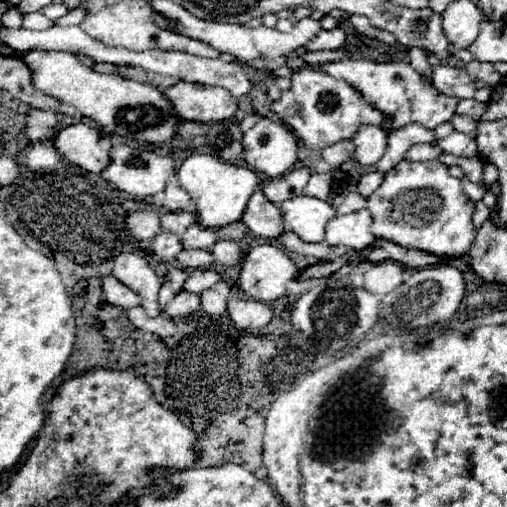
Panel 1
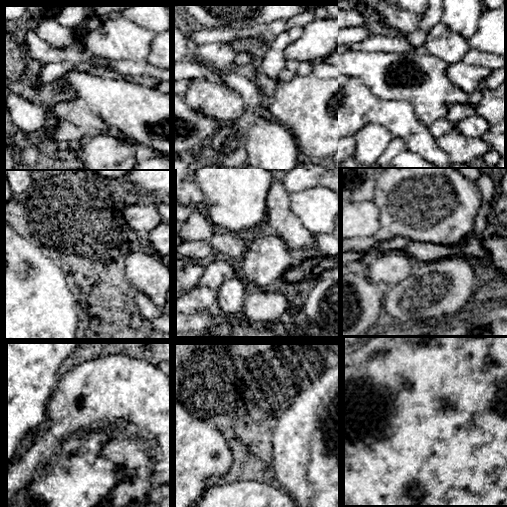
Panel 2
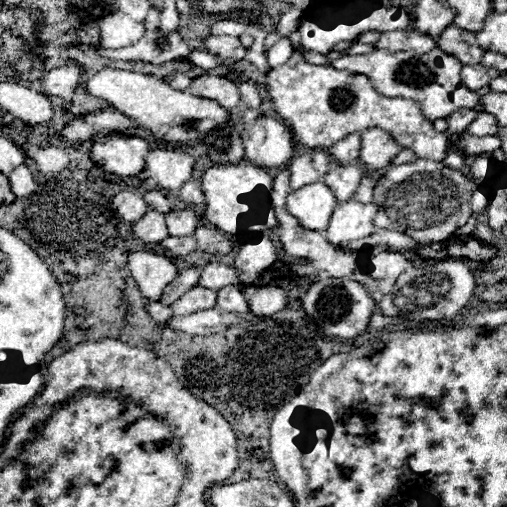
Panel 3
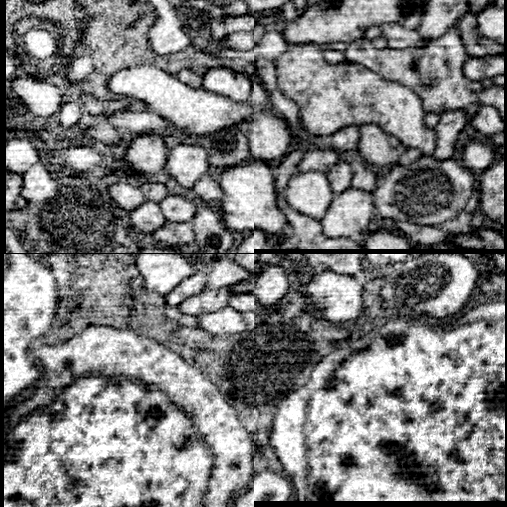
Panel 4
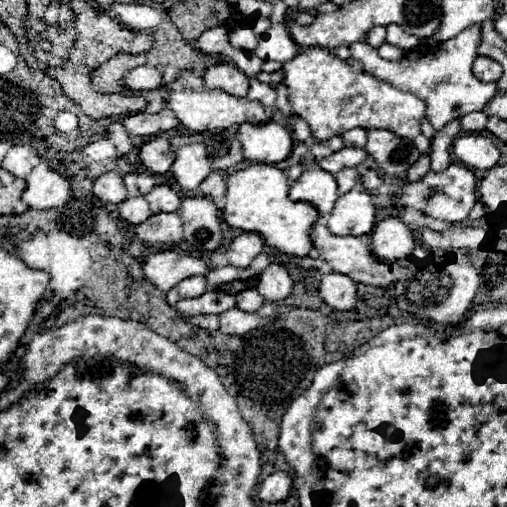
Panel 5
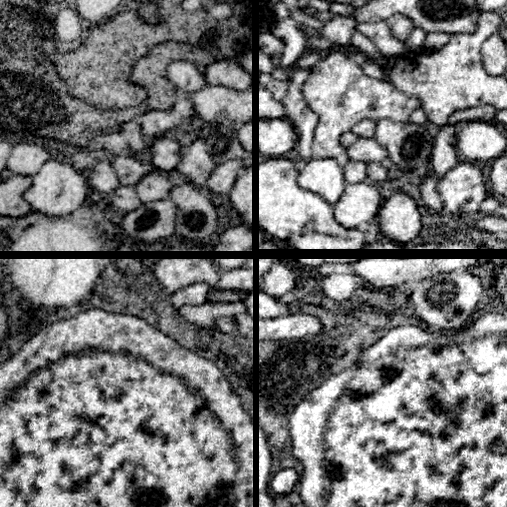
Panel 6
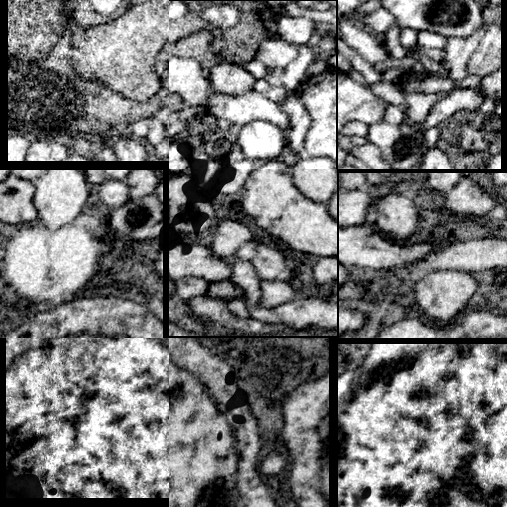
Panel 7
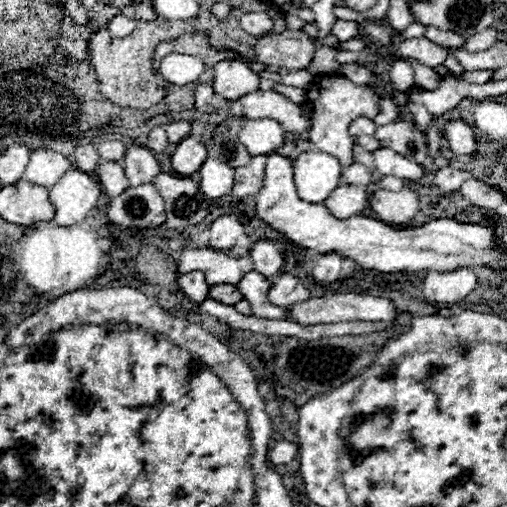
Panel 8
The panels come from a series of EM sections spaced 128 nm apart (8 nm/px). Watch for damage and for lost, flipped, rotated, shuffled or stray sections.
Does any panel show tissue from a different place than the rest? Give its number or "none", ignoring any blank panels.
none

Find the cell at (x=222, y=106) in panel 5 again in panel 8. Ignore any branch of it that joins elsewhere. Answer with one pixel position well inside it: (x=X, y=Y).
(x=257, y=105)

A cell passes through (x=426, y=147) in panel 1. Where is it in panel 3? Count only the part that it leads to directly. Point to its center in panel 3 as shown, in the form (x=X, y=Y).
(x=469, y=145)

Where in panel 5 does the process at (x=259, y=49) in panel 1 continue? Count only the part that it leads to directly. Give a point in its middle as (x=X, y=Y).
(x=417, y=9)

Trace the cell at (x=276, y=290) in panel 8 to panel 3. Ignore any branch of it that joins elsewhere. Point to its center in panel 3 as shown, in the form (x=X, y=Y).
(x=230, y=300)

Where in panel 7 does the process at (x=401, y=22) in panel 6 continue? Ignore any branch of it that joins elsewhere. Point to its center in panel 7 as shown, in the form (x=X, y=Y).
(x=379, y=22)

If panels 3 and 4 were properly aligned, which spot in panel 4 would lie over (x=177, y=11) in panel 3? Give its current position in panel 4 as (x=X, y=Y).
(x=182, y=10)

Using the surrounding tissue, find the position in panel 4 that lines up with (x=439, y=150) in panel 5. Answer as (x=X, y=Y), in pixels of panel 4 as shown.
(x=436, y=145)

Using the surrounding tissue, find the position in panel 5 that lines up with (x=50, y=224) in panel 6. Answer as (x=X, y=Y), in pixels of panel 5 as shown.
(x=52, y=227)

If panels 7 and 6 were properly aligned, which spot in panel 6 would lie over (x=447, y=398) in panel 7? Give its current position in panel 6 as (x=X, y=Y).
(x=453, y=398)

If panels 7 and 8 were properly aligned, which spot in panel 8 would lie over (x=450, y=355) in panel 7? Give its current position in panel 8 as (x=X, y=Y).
(x=451, y=350)

